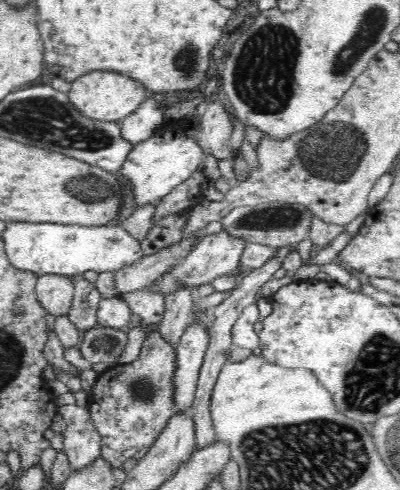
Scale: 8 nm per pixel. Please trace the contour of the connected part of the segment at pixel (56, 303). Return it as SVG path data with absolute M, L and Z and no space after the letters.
M44 274L36 279L34 294L46 314L58 318L67 316L74 296L74 280L55 274Z

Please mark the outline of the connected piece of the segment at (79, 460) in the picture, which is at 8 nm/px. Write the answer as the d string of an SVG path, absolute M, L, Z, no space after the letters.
M62 404L58 413L66 422L64 436L64 457L72 473L90 467L101 458L100 435L94 421L90 419L88 408L80 408L75 404Z

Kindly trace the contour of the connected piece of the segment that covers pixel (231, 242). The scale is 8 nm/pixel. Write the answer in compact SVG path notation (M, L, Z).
M223 230L210 235L204 233L201 235L193 249L183 259L180 259L172 268L166 269L160 276L157 276L147 288L142 289L147 289L149 292L153 292L153 294L159 294L164 297L168 296L168 294L172 294L172 292L176 292L176 290L180 290L180 288L185 288L185 290L192 290L194 292L195 288L202 286L202 284L211 283L217 276L228 274L236 269L240 269L239 256L242 247L245 244L246 242L243 240L230 238Z

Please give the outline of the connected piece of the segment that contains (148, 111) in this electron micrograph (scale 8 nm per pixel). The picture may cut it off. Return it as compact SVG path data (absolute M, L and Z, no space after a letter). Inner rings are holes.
M146 98L139 107L118 122L121 139L133 147L150 138L164 121L164 111L160 102Z

